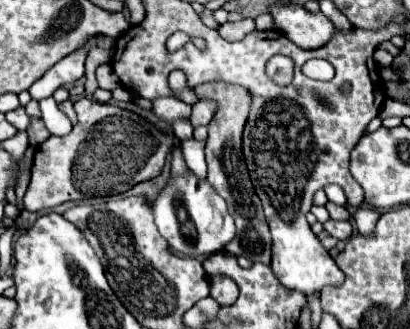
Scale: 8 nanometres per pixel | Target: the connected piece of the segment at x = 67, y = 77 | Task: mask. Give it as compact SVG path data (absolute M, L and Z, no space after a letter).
M86 48L76 50L58 64L54 64L38 82L30 86L30 94L34 100L42 100L46 96L52 96L56 88L72 84L84 76L84 60L86 60Z

